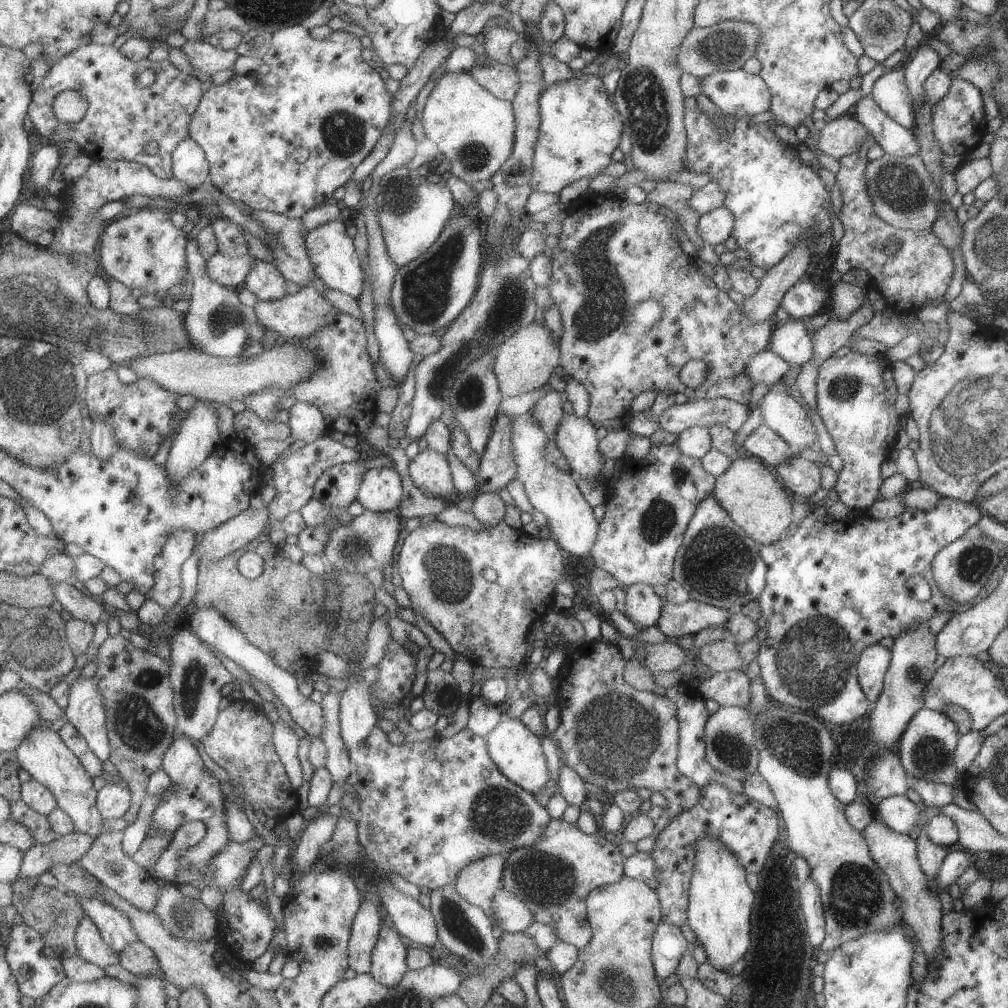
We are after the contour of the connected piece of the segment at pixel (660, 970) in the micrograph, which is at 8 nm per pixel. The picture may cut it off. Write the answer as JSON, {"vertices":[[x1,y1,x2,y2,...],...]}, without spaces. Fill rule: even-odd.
{"vertices":[[660,921,652,938,652,962,659,984,677,972,680,960,688,952,688,942,680,928]]}

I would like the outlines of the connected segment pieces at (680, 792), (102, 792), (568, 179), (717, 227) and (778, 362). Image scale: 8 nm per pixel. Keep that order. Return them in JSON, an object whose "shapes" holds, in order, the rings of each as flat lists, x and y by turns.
{"shapes":[[[603,638,593,639,591,641,584,641,584,646,580,646,574,654,567,656,567,662,561,670,561,679,559,685,559,693,557,704,561,710,561,725,558,730,553,733,553,737,562,748,565,762,572,765,577,773,577,777,583,777,585,782,596,784,603,788,608,793,609,798,615,795,620,790,638,790,638,788,649,788,654,792,660,792,666,798,666,808,670,810,670,816,678,816,682,812,686,812,696,806,696,802,702,796,701,788,692,782,687,776,684,776,677,767,678,749,679,749,679,722,677,718,677,706,665,696,659,696,651,692,642,692,636,689,630,682,626,680,626,661,619,655,619,648,616,643,611,643]],[[110,783,99,790,98,806,106,819,119,819,132,812,135,794,122,783]],[[597,75,574,77,547,87,541,100,543,125,535,156,532,182,536,192,560,194,564,188,568,188,578,180,584,180,592,174,601,174,602,170,611,164,612,153,618,151,622,130,625,129,623,117,614,105,614,100,610,100,610,94,606,92,601,77]],[[722,206,701,216,696,232,705,244,715,247,717,244,725,243,731,237,734,222,736,222,734,214]],[[768,348,758,352,756,356,746,360,746,376,755,384,773,385,780,382,780,379,790,370,791,365,782,356]]]}

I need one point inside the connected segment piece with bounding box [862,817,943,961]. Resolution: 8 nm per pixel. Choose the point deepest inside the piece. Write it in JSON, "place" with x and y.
{"place":[897,854]}

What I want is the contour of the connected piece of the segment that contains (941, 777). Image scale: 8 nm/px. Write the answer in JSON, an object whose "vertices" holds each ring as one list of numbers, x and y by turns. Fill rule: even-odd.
{"vertices":[[923,707,912,716,912,720,910,720,908,728,901,736,896,750,898,750,907,776,918,778,918,780,928,780,928,782,934,782,934,784,952,786,956,790,953,802,955,805,968,812,980,812,976,808,976,804,968,798,967,791,956,786,956,780,960,774,949,763,949,760,954,756,954,752,956,752,960,737,956,724,946,716,946,713]]}

